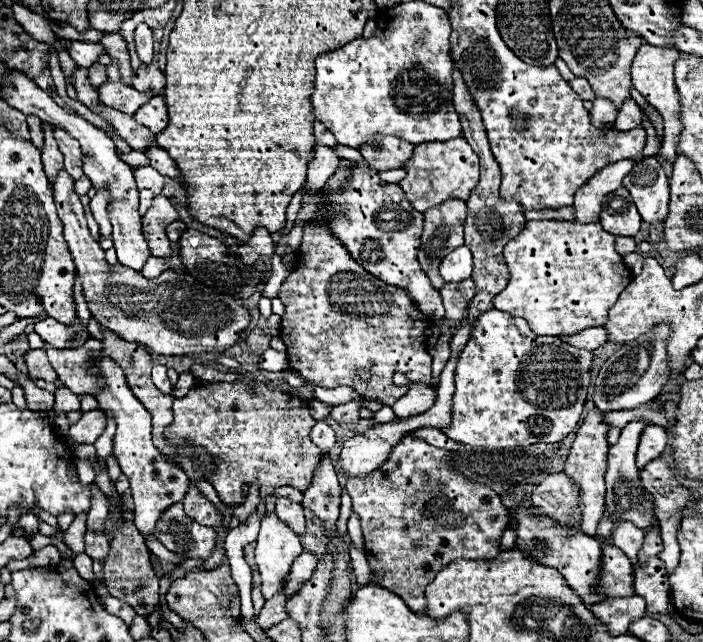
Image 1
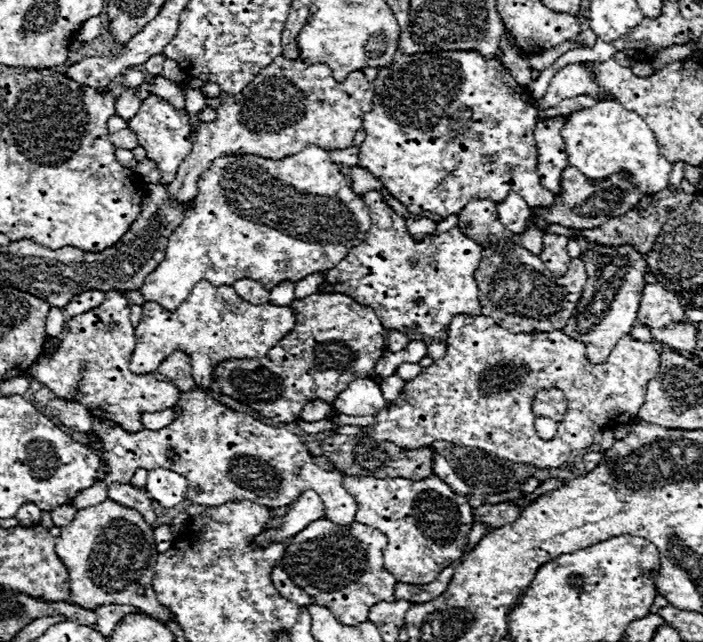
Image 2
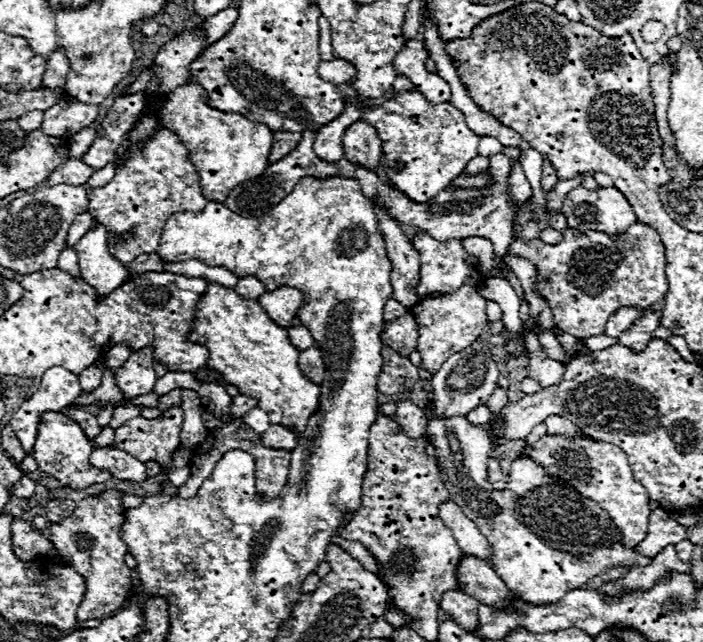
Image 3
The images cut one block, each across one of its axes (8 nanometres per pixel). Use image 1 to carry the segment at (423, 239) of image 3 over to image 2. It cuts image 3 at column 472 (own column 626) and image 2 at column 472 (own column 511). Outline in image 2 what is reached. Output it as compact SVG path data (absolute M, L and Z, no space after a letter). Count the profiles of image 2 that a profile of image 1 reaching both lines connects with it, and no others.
M376 190L364 196L364 204L368 206L372 220L366 240L354 246L344 262L326 272L320 292L348 294L356 302L372 306L372 310L376 310L378 318L384 322L386 328L400 330L410 340L422 340L426 344L444 342L448 338L448 322L454 314L480 314L478 288L474 282L474 270L480 262L480 246L476 246L476 242L466 238L458 226L444 234L432 234L424 238L424 242L416 242L406 230L406 218L390 210L390 206Z

